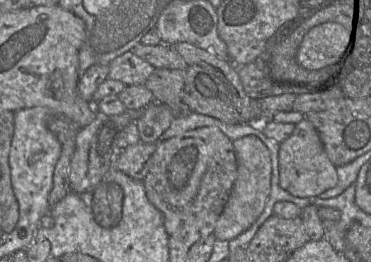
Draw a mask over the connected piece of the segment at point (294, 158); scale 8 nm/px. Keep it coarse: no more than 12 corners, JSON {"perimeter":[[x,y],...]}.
{"perimeter":[[306,118],[279,144],[279,185],[319,197],[338,182]]}

